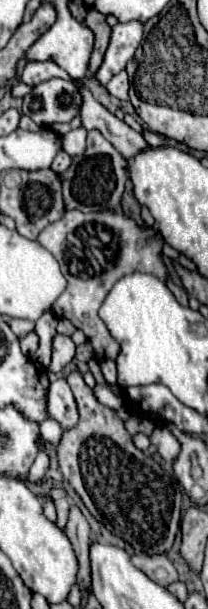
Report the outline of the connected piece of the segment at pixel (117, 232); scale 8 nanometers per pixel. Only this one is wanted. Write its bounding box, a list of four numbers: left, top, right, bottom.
[37,211,167,359]

